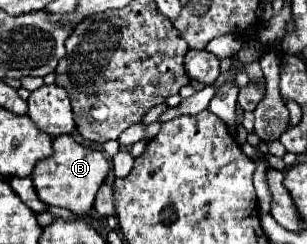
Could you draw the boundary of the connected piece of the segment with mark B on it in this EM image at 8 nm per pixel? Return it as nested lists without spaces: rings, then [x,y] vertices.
[[[59,135],[53,139],[53,155],[35,165],[31,179],[43,203],[65,207],[77,215],[85,215],[93,209],[95,195],[103,185],[107,173],[109,173],[109,163],[101,151],[77,143],[71,135]]]

